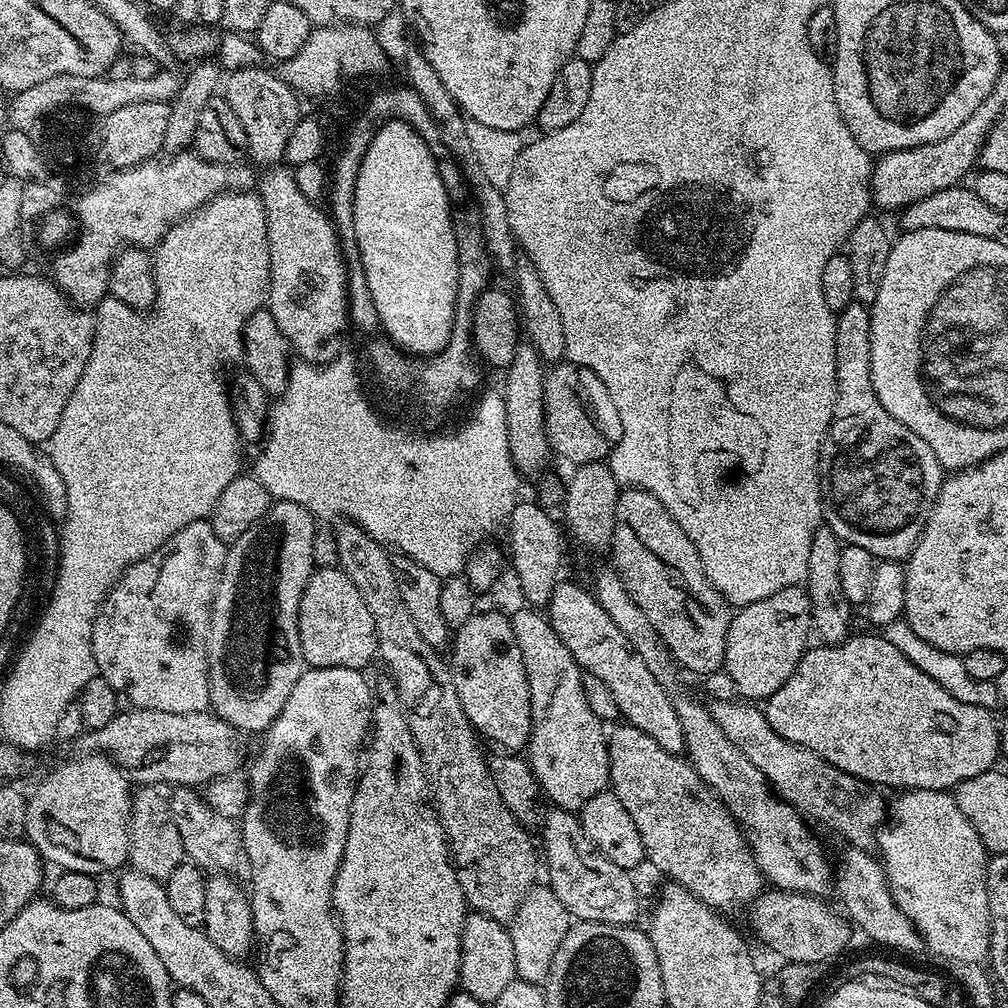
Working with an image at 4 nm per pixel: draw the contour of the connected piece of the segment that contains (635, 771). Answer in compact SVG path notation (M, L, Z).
M624 722L621 725L621 728L616 728L613 732L611 729L608 736L608 779L610 790L616 795L618 802L622 802L622 806L626 806L630 818L634 818L634 826L638 826L638 834L642 838L642 846L644 847L645 861L649 865L652 863L662 875L668 876L664 878L667 878L671 883L681 884L686 890L690 890L690 894L697 896L703 904L707 904L713 910L729 914L728 912L734 911L735 908L747 909L752 901L757 900L761 892L765 891L766 881L755 858L752 857L752 849L748 846L744 829L737 824L728 807L716 797L714 790L710 790L710 786L706 786L704 779L696 773L695 767L689 764L683 755L670 750L662 750L662 746L658 746L658 742L654 742L654 738L650 738L650 734L638 730L633 724Z

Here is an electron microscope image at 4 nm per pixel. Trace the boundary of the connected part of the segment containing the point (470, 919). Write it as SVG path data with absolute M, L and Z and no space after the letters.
M472 912L465 919L462 930L459 987L478 1002L491 1006L506 991L506 986L510 986L510 982L515 980L514 942L510 942L507 927L481 912Z

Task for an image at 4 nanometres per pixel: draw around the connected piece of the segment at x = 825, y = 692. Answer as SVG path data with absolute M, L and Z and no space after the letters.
M852 634L840 644L819 647L805 651L794 674L763 705L764 716L782 738L814 750L814 754L838 766L838 770L884 790L952 790L966 778L964 760L992 760L998 756L1000 734L994 716L992 720L993 713L958 702L930 674L922 674L906 654L890 646L882 634Z

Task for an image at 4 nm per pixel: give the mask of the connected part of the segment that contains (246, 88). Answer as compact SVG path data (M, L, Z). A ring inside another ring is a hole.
M264 66L229 71L222 84L222 95L246 130L247 159L264 168L281 164L266 169L264 177L258 180L258 195L264 204L268 227L268 313L278 322L278 330L287 338L289 349L295 355L297 352L301 361L327 364L341 355L344 331L350 328L348 274L340 254L336 225L329 213L298 190L295 171L281 163L290 134L302 119L301 97L279 74L267 72Z

